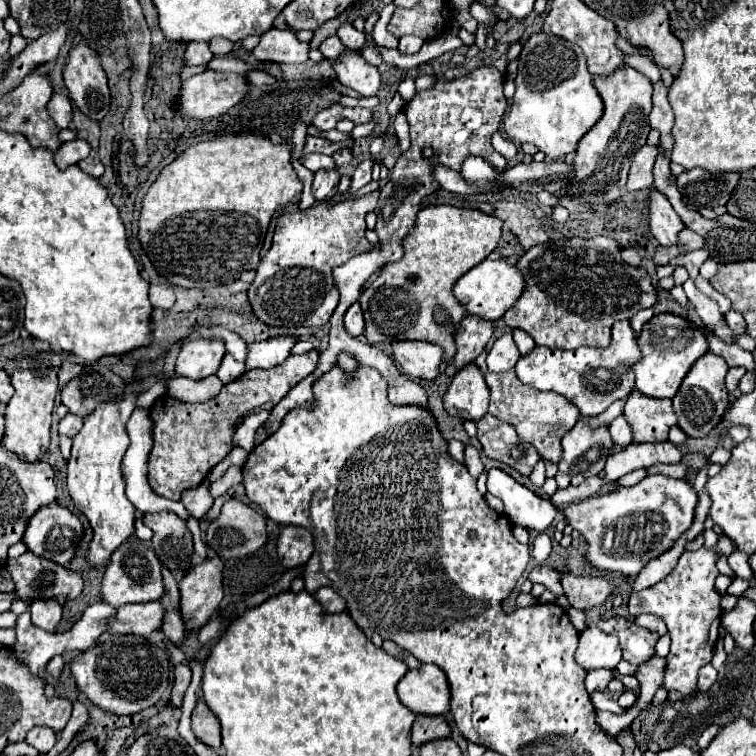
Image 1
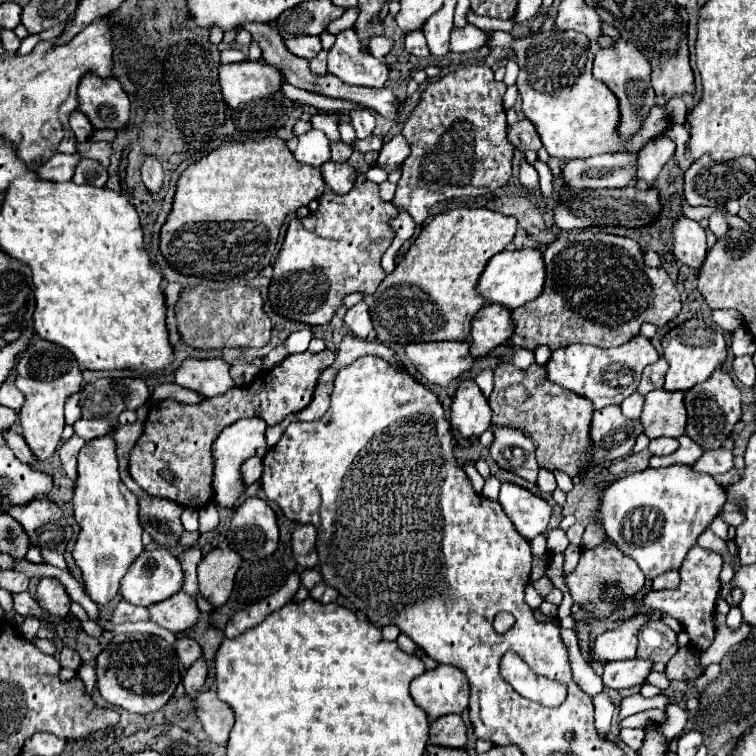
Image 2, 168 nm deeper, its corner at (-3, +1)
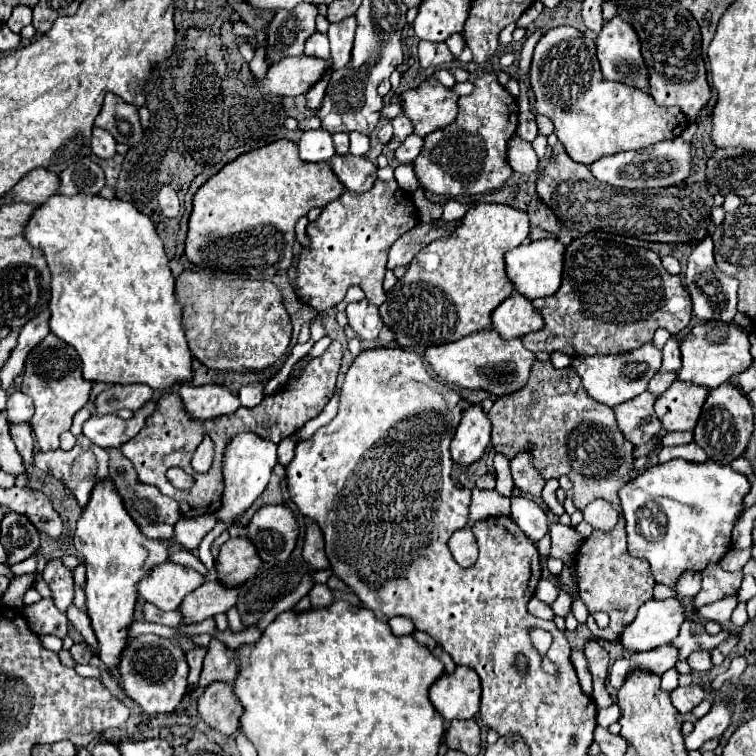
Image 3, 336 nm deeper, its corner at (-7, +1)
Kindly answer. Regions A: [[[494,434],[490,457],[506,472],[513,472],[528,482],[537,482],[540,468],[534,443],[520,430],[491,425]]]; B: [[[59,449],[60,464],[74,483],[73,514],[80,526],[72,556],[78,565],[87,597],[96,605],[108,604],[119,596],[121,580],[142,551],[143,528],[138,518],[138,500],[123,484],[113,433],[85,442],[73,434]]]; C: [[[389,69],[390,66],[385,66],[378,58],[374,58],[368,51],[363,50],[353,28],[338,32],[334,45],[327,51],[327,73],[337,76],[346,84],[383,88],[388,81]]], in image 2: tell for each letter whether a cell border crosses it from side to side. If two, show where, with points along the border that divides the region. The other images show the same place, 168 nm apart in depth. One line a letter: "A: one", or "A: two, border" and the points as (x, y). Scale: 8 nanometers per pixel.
A: one
B: two, border (85, 442), (78, 452), (74, 484)
C: one

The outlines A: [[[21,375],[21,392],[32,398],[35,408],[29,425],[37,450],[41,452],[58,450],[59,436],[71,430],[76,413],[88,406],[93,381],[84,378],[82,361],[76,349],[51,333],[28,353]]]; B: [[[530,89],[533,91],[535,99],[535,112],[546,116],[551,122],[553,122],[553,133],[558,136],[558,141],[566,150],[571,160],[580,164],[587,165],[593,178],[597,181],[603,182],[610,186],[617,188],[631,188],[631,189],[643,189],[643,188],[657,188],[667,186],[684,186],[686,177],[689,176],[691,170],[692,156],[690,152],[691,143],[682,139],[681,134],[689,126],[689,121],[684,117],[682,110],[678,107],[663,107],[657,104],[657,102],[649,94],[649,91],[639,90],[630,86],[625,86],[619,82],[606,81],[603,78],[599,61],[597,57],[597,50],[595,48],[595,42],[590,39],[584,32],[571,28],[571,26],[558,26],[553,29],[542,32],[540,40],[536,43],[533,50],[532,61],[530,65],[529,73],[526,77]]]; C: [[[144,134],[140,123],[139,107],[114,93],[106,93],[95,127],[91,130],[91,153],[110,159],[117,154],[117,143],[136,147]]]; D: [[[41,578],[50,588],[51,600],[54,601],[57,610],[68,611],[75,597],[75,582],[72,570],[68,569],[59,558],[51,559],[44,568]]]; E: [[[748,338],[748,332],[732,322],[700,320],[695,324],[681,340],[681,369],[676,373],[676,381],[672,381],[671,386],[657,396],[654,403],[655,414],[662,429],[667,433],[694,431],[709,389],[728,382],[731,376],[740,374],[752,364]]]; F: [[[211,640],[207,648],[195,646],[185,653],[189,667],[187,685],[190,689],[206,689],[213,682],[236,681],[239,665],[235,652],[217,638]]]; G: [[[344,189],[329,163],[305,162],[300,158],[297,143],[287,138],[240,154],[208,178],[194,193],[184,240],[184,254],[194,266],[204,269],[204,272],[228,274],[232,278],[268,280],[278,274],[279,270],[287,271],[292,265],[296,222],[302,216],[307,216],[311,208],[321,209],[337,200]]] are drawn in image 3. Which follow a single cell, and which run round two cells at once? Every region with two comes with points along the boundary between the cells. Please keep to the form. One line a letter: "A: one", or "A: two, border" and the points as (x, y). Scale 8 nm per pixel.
A: one
B: two, border (680, 137), (663, 139), (636, 150), (617, 151), (601, 155), (587, 165)
C: two, border (95, 127), (105, 129), (116, 143)
D: one
E: two, border (677, 379), (694, 382), (709, 388)
F: two, border (207, 648), (197, 679), (197, 687)
G: one

